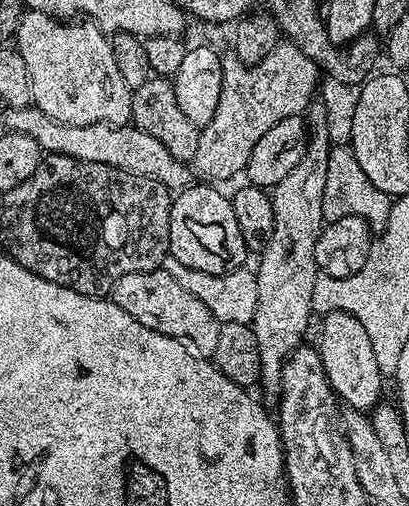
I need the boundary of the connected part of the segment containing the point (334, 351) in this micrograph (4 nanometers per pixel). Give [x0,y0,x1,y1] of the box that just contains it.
[317,311,385,412]

